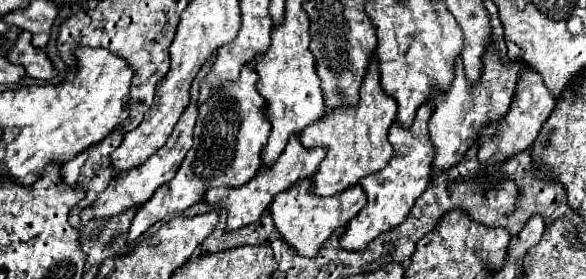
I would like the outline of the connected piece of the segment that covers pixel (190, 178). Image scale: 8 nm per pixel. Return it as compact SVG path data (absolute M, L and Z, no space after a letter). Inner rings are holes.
M245 65L239 79L225 83L221 91L213 91L213 95L199 105L191 151L183 159L181 169L177 169L177 175L165 183L165 187L159 187L149 203L137 209L129 237L139 237L157 221L185 211L201 201L211 187L241 187L251 181L263 165L261 149L267 143L269 131L269 121L265 121L265 101L257 91L257 73L251 65Z

